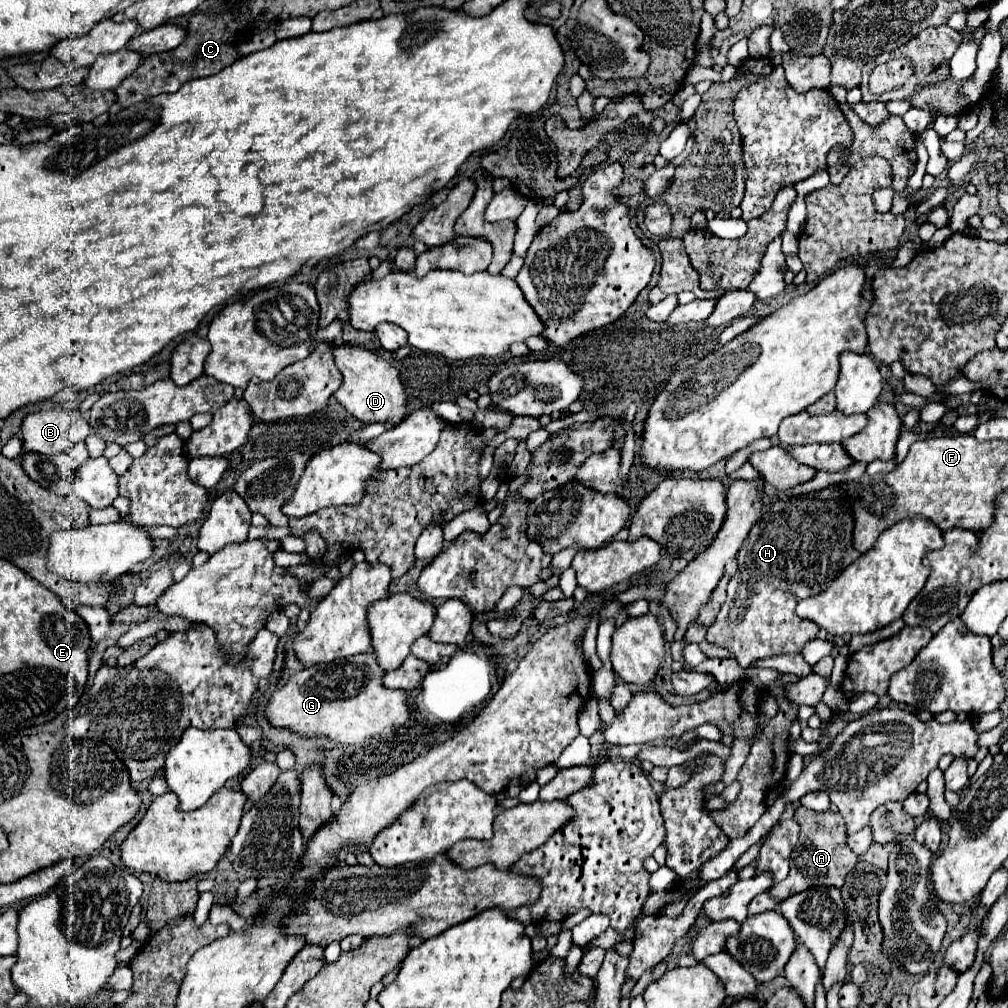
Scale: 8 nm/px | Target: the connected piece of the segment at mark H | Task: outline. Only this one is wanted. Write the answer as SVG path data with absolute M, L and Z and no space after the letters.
M823 489L805 497L791 497L785 501L775 501L753 525L749 537L737 553L737 573L729 579L727 599L715 619L707 629L707 641L721 645L737 653L737 663L747 669L755 659L771 657L777 653L801 651L803 645L817 637L819 627L811 621L799 619L795 615L795 605L801 599L817 595L823 591L823 583L831 583L847 565L851 565L859 553L851 545L853 537L853 517L847 507L847 499L839 489Z

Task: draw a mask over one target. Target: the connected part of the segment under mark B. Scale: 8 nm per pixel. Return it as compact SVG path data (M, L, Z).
M51 409L27 415L21 423L23 449L41 455L57 455L83 441L91 433L79 411Z

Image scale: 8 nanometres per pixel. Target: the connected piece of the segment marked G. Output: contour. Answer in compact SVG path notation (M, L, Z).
M369 653L365 655L351 655L337 659L333 663L321 663L311 665L295 673L281 689L277 689L265 707L265 719L279 729L289 729L293 733L299 733L305 739L313 737L325 737L339 745L357 745L365 741L367 737L381 733L387 727L401 727L407 723L411 715L411 707L407 703L407 693L401 689L383 689L381 685L383 671L379 665L375 665L375 657Z

